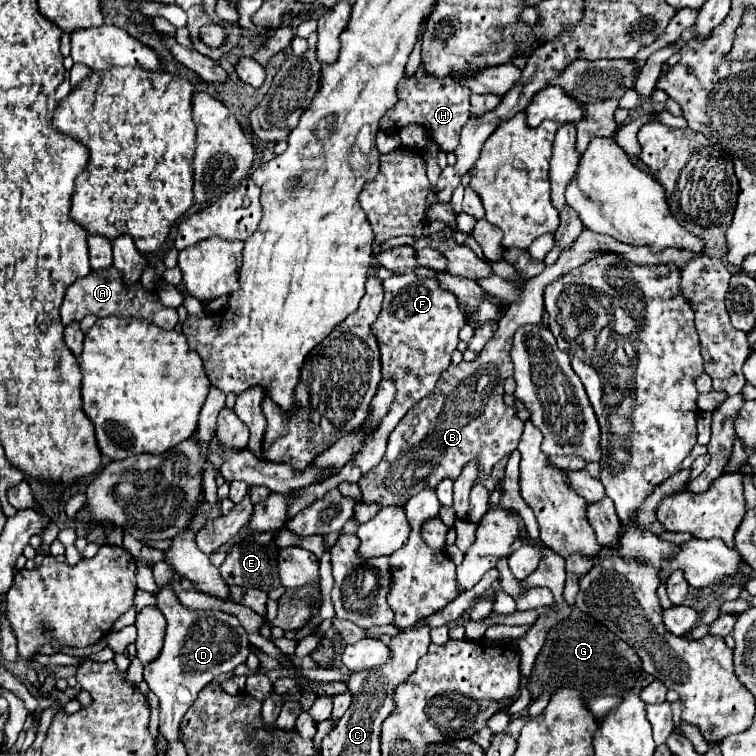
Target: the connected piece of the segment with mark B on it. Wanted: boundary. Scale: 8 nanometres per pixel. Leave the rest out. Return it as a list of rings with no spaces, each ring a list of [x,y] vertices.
[[[582,229],[578,241],[574,241],[570,249],[564,249],[554,265],[548,265],[538,277],[532,277],[524,285],[522,295],[514,305],[510,305],[504,311],[502,319],[498,321],[494,337],[480,351],[480,355],[474,361],[462,361],[460,365],[450,365],[446,371],[442,371],[434,391],[428,393],[422,401],[414,403],[412,409],[406,413],[406,417],[402,417],[402,421],[388,437],[388,449],[380,465],[362,475],[362,479],[358,481],[364,503],[378,503],[382,507],[386,505],[402,507],[410,497],[420,493],[424,485],[436,487],[442,479],[454,481],[460,475],[462,467],[476,457],[484,457],[484,471],[480,471],[480,477],[488,475],[504,455],[510,455],[518,447],[524,421],[518,417],[518,411],[514,407],[508,407],[504,403],[504,385],[502,385],[504,379],[512,375],[512,361],[510,361],[512,335],[520,325],[540,323],[544,309],[542,301],[544,285],[570,273],[574,267],[584,265],[590,257],[594,257],[594,253],[598,253],[598,249],[610,249],[610,253],[622,253],[622,257],[638,265],[672,263],[678,265],[678,269],[684,269],[684,265],[700,257],[700,253],[686,253],[682,249],[664,249],[664,253],[654,253],[648,245],[634,247],[614,241],[612,237],[594,233],[590,229]]]

